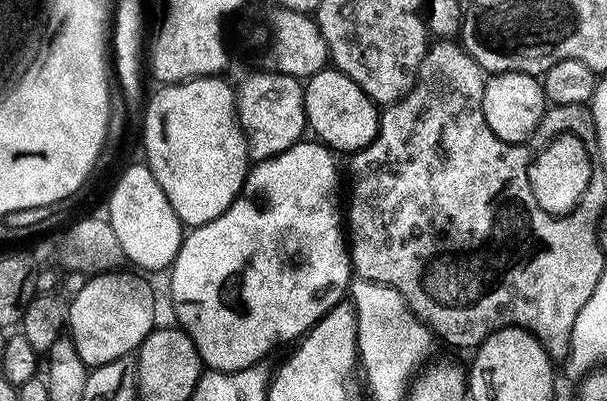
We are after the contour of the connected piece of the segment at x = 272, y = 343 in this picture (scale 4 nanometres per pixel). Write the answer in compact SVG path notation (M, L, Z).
M301 140L294 143L288 150L274 155L264 161L257 161L248 171L248 178L244 181L244 188L239 198L235 198L214 220L206 224L189 229L184 236L180 251L170 267L172 274L172 310L176 313L179 329L192 337L196 351L200 354L200 361L205 367L213 370L245 370L247 366L257 365L271 352L275 346L283 342L295 343L297 339L308 333L324 315L329 314L338 303L345 301L350 290L350 283L354 278L352 259L349 247L346 245L346 230L342 225L342 202L336 199L336 158L329 147L319 141Z

